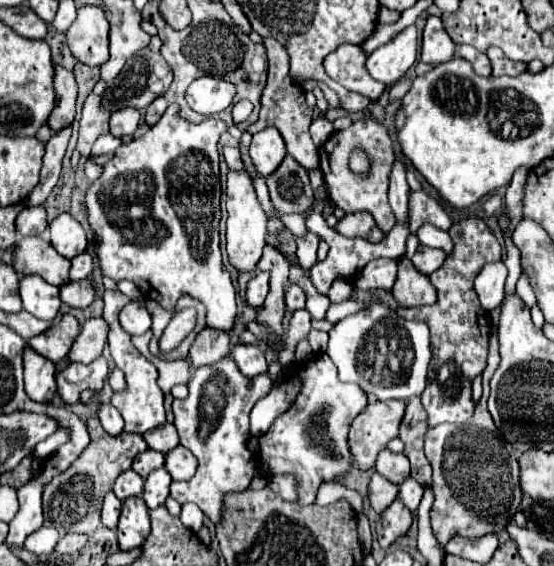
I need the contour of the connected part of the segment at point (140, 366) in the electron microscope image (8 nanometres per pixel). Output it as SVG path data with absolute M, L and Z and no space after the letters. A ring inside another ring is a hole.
M104 290L102 298L104 298L102 318L110 326L110 332L108 332L110 354L112 354L112 360L116 362L116 366L126 374L126 382L128 382L128 392L116 392L112 396L112 404L118 408L118 412L124 418L124 432L144 434L146 430L152 430L152 428L158 428L160 424L164 424L164 420L166 420L166 416L164 416L164 394L156 384L156 378L158 378L156 366L150 360L146 360L134 348L134 344L130 342L130 336L118 324L118 315L126 304L137 302L140 306L145 307L145 301L142 298L128 300L128 296L124 296L120 290Z

